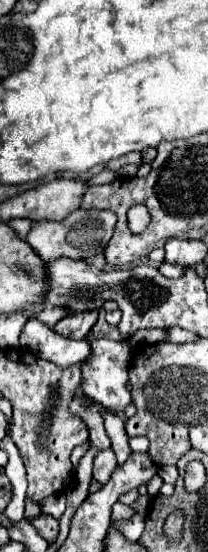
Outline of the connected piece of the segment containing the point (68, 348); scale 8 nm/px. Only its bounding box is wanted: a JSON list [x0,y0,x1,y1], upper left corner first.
[20,318,90,366]

